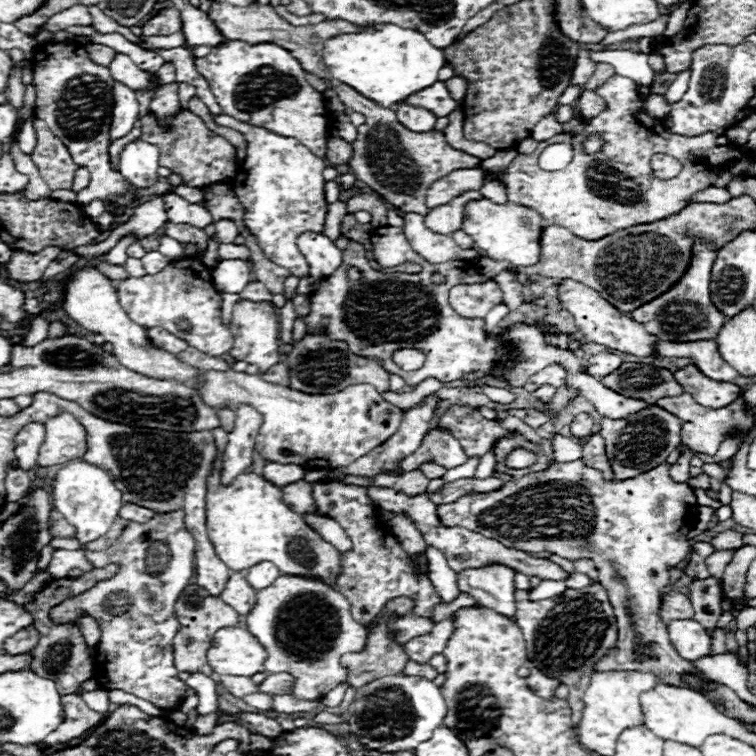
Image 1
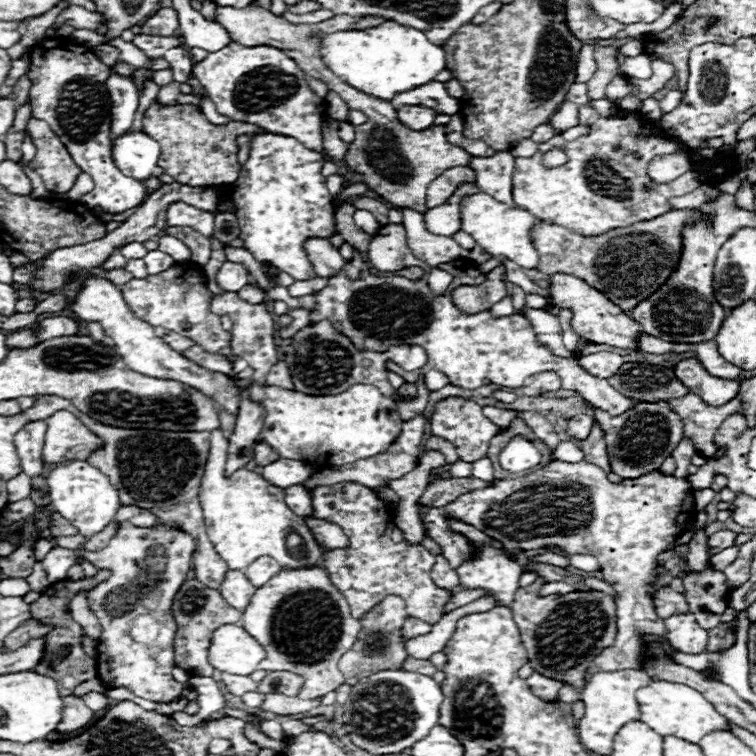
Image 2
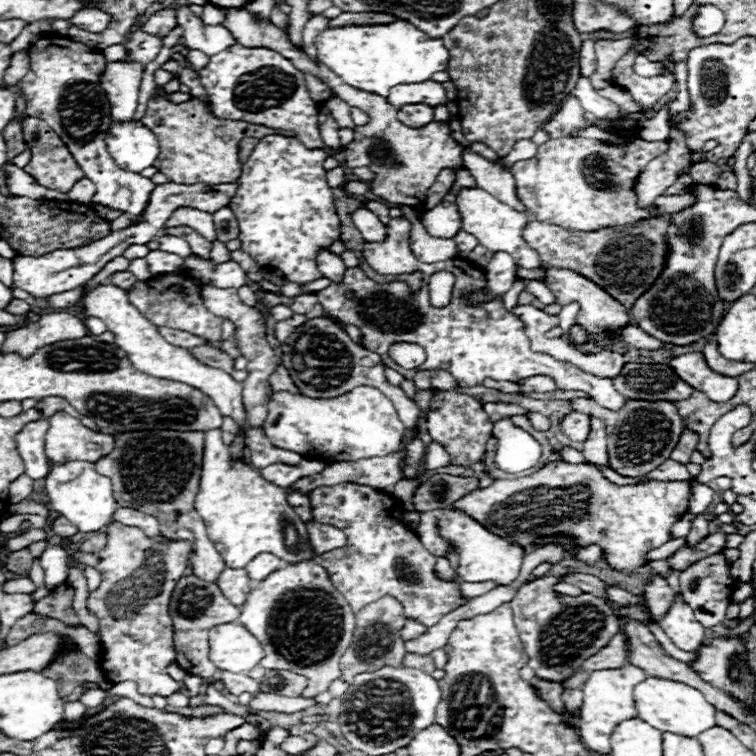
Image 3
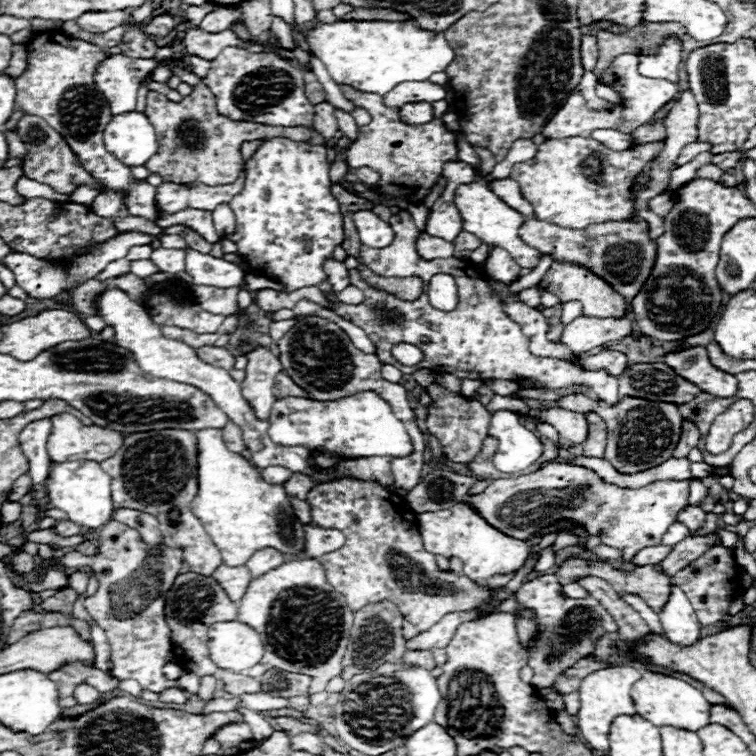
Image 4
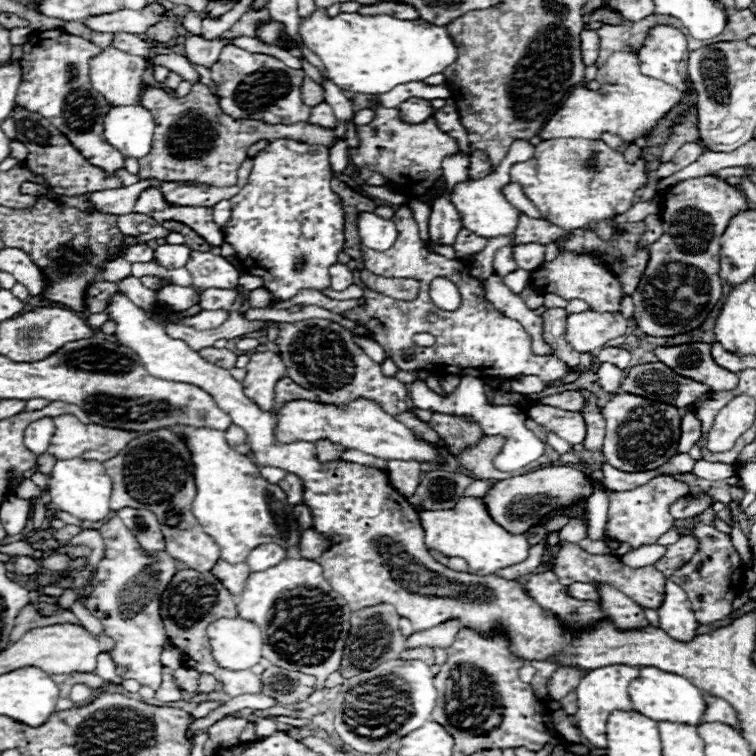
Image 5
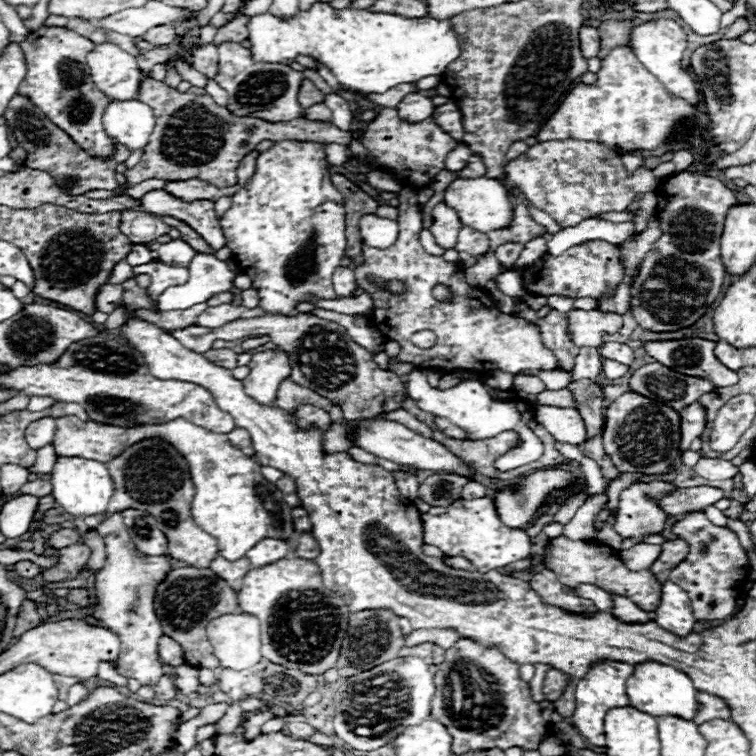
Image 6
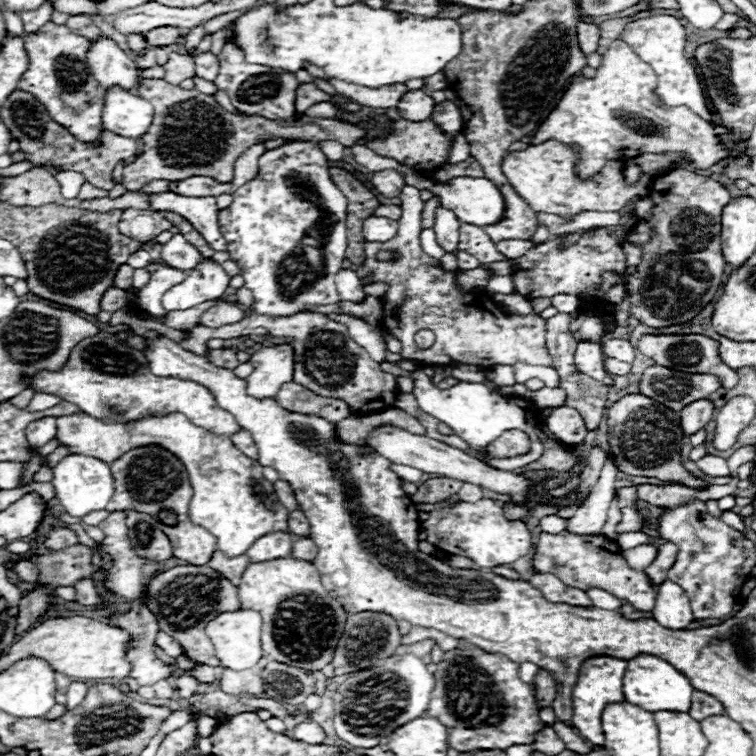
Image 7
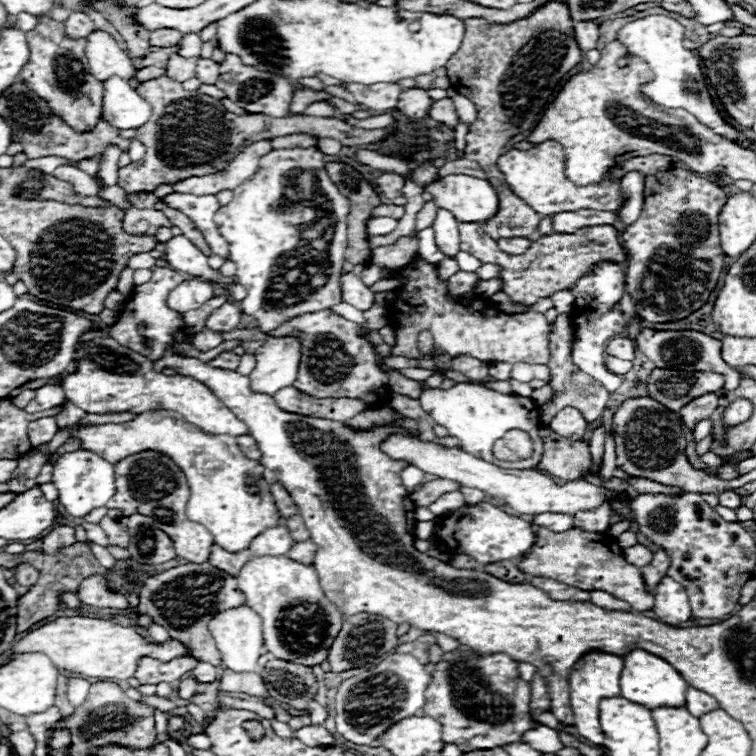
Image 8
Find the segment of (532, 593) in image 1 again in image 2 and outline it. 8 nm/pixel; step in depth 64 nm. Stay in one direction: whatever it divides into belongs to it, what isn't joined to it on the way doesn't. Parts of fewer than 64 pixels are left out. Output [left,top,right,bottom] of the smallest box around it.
[540,582,576,596]

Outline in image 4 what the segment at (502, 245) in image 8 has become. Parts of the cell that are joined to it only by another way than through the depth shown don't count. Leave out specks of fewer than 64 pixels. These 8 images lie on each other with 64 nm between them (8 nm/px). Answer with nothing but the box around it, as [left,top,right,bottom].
[486,248,520,284]

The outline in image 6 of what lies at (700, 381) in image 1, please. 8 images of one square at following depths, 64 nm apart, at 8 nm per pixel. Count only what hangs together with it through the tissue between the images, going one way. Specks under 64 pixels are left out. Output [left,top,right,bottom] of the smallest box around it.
[646,338,738,388]

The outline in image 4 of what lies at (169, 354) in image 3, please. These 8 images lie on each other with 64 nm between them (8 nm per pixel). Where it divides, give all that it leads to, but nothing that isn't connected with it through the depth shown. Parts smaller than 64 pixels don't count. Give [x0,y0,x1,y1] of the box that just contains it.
[96,288,312,474]

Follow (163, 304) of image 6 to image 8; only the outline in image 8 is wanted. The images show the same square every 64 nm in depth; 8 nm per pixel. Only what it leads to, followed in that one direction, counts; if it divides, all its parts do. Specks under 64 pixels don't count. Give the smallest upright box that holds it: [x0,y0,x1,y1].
[166,278,216,312]

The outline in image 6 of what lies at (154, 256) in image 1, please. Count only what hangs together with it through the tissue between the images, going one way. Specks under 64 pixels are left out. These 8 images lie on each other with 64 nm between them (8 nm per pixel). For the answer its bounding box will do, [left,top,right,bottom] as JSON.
[158,240,196,266]

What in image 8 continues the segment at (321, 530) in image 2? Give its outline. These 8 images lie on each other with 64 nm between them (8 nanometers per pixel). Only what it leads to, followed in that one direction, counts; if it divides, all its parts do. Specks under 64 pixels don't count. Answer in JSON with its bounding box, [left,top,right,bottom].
[286,540,316,564]

